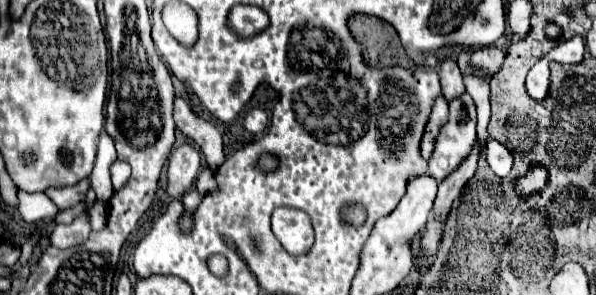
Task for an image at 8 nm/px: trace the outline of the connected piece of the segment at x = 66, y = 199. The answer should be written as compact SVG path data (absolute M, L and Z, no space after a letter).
M84 179L84 181L80 181L80 183L72 185L72 187L60 187L60 189L52 189L52 187L50 187L50 189L46 189L44 193L46 193L46 195L56 203L56 207L62 211L62 209L68 209L68 207L80 203L82 199L86 199L88 185L90 185L90 181Z

